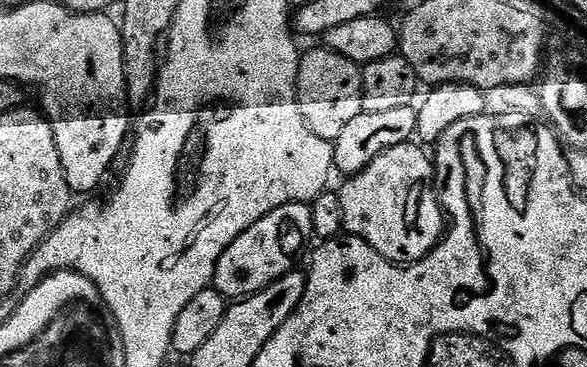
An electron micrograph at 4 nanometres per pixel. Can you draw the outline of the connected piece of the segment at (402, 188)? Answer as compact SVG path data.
M415 142L393 146L346 183L338 189L344 229L366 240L387 260L404 266L416 264L442 241L445 213L435 190L435 166L426 147Z

